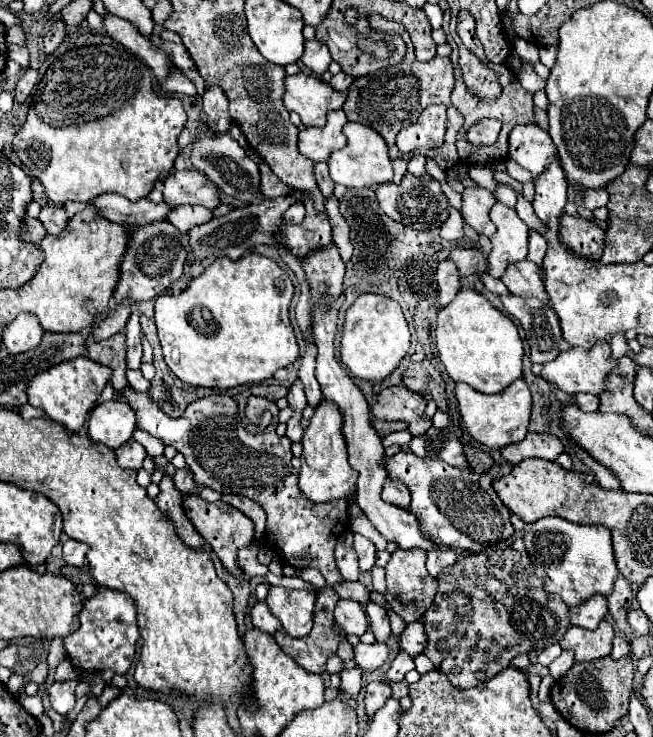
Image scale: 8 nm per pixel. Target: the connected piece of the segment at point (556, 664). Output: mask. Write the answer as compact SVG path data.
M563 652L559 658L553 660L553 664L549 666L549 674L557 680L561 676L565 676L565 672L573 666L573 654L571 652Z

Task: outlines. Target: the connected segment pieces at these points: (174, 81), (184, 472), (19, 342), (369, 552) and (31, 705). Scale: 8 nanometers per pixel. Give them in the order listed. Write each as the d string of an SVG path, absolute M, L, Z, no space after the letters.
M173 70L173 72L169 74L169 80L165 80L161 88L163 88L165 92L173 92L173 94L181 94L181 96L195 96L195 94L197 94L193 82L189 82L189 80L183 76L183 72L179 72L179 70Z
M189 468L177 470L173 476L173 482L181 494L193 494L195 492L195 480L193 480L193 474Z
M25 312L25 314L19 314L17 320L13 320L5 328L3 344L7 346L9 354L21 354L37 348L37 344L41 342L41 336L43 336L43 328L37 316Z
M355 534L353 550L359 556L359 568L361 568L361 572L371 572L371 568L375 566L375 546L373 546L373 542L369 538L361 536L361 534Z
M13 694L15 702L25 708L31 716L41 716L43 714L43 704L41 704L41 694L37 696L21 696L21 694Z

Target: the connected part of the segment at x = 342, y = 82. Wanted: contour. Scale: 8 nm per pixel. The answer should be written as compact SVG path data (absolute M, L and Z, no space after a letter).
M339 72L339 74L335 74L333 78L331 78L331 86L335 88L335 90L347 90L349 86L351 86L351 82L353 82L353 76L349 76L349 74L345 74L345 72Z

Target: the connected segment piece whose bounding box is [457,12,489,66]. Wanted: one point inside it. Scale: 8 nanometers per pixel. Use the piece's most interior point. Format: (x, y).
(466, 28)

